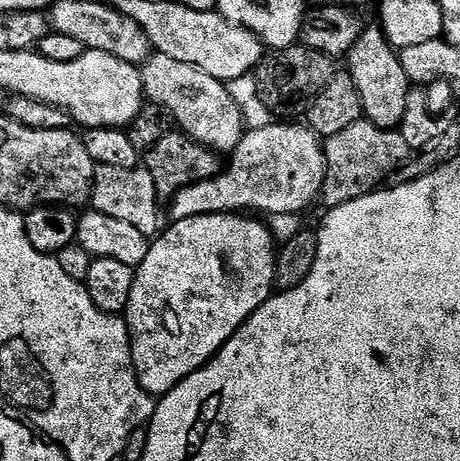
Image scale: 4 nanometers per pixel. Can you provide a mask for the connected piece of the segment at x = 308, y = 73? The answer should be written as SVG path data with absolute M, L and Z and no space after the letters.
M304 45L283 47L266 54L255 72L257 92L263 105L277 117L304 116L319 93L323 93L332 81L335 74L333 63L334 56L324 55Z

